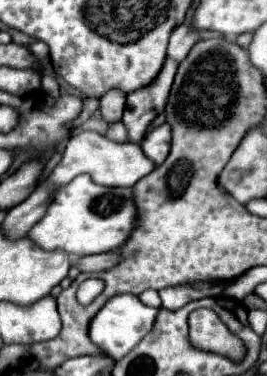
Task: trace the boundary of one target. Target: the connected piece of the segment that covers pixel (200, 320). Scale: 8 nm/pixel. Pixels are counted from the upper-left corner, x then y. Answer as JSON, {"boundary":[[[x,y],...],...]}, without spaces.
{"boundary":[[[194,310],[190,314],[190,342],[208,352],[228,354],[234,360],[242,358],[244,346],[242,342],[228,332],[222,320],[212,310]]]}

